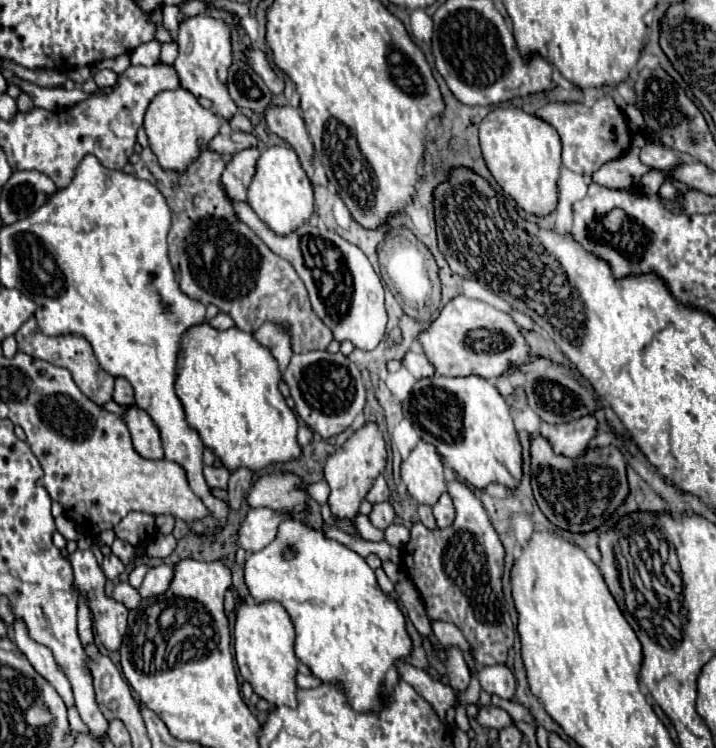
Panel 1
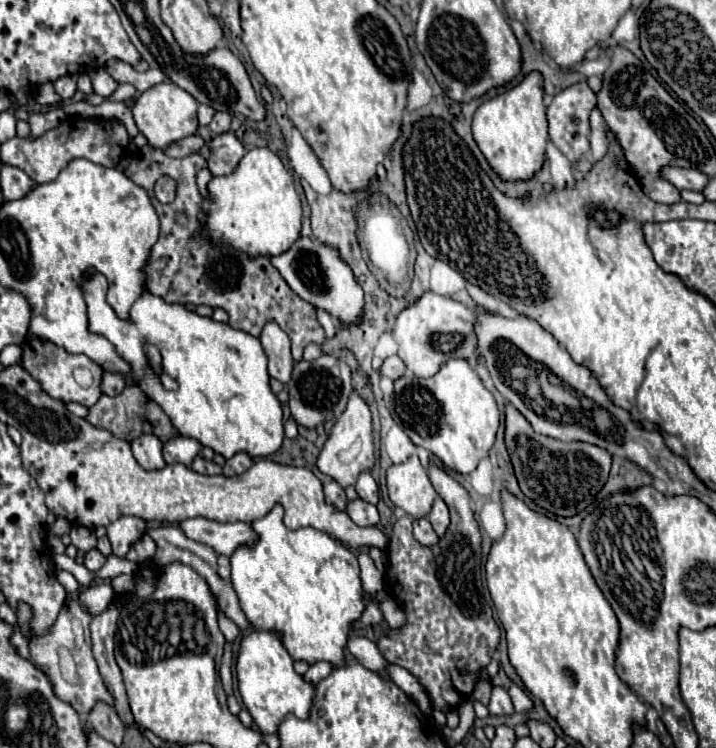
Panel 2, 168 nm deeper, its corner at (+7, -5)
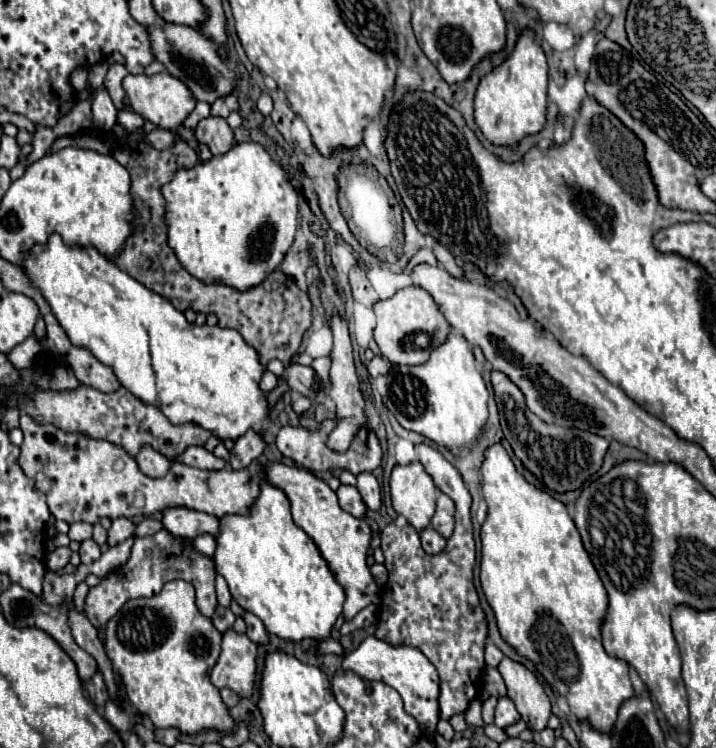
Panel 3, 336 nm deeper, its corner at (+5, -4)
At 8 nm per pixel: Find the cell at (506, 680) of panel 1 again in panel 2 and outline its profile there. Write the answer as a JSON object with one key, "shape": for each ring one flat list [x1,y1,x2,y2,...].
{"shape":[[494,687,488,709,492,715,512,715,514,707,512,707,512,699,510,699,508,691,502,687]]}

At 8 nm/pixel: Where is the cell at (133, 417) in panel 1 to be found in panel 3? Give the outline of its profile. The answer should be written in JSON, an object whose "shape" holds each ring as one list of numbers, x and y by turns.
{"shape":[[144,444,144,448,140,448,136,462,138,462,140,470,152,478,164,476,170,468,170,460,166,456,160,456,160,452,156,452,154,448,148,448,148,444]]}

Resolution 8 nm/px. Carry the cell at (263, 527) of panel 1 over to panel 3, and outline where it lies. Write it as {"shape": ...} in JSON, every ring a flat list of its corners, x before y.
{"shape":[[170,508,162,512,162,524,172,536,180,538,196,538,200,534,220,534,220,518,206,514,206,512,196,512,188,508]]}

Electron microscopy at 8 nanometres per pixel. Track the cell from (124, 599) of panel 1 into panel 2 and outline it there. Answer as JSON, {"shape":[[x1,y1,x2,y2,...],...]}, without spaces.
{"shape":[[96,583,90,587,84,587,80,591,80,603,86,607,88,615,100,615,108,603,114,599,116,591,108,583]]}

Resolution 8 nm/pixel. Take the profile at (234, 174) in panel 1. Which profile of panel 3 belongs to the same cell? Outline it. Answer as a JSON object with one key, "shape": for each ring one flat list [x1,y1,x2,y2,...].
{"shape":[[204,118,196,126,198,142,204,142,214,156,222,156,234,146,234,132,224,118]]}

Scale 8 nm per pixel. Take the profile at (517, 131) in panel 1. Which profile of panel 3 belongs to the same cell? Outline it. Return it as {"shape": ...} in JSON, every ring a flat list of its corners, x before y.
{"shape":[[524,30,510,58,490,72,476,90,474,120,484,138,494,146,516,146,524,136,538,134,546,124,548,64,542,48,534,42,534,32]]}

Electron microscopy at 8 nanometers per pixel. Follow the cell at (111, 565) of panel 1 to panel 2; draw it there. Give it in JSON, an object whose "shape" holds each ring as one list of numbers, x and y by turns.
{"shape":[[90,549,84,557,84,565,92,571,92,573,98,573,98,569,106,563,106,557,102,553,98,553,98,549]]}

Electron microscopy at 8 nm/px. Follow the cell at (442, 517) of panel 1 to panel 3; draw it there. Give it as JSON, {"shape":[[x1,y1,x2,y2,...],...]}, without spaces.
{"shape":[[440,494,440,496,438,496,436,514,434,514,430,526,432,526,440,536,450,538,450,534,452,534,452,530,454,530,454,502,452,502,446,494]]}

